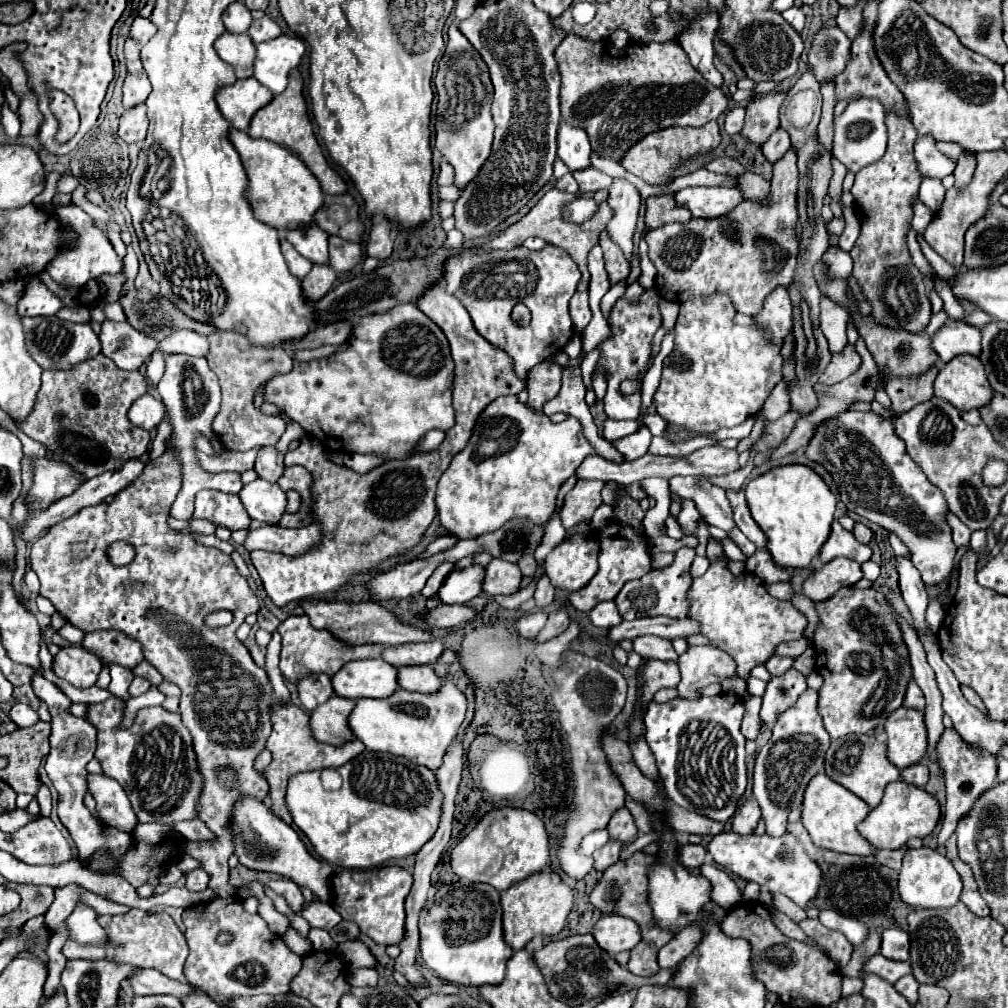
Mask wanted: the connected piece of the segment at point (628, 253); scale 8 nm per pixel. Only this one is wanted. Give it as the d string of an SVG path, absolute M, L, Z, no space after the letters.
M615 178L609 188L609 208L613 210L613 218L607 224L607 232L611 240L623 250L627 262L631 264L633 256L633 234L637 224L637 212L641 206L641 196L635 186L627 180Z

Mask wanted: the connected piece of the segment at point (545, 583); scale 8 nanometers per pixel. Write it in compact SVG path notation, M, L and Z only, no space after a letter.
M543 576L543 578L537 582L537 590L535 590L535 594L533 594L537 606L539 606L539 608L547 608L547 606L553 602L553 596L555 596L555 588L551 586L549 578Z

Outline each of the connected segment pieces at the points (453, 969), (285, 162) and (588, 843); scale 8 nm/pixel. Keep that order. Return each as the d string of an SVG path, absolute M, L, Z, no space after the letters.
M459 880L455 886L451 886L451 890L439 904L433 904L423 912L419 932L421 932L419 940L421 958L425 960L427 968L437 972L437 976L443 978L445 982L453 982L459 986L481 986L481 984L499 984L505 978L507 960L513 956L513 950L505 944L503 938L499 892L493 886Z
M231 128L229 132L229 140L239 152L245 174L249 178L247 200L255 218L277 230L297 228L301 224L313 222L313 214L323 204L323 192L317 178L293 152L285 150L275 142L251 138L245 130L235 130L235 128Z
M595 830L591 834L587 834L587 838L583 838L583 844L581 844L581 854L585 856L591 856L595 850L599 850L599 846L605 846L609 842L609 836L605 830Z

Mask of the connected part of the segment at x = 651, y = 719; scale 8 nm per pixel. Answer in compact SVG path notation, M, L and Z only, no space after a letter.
M719 694L713 698L699 698L695 702L675 698L665 704L651 702L645 722L645 740L655 754L659 776L663 778L667 796L685 810L703 814L717 822L727 822L735 810L737 802L747 788L747 754L745 754L745 738L741 734L741 718L743 718L743 700L731 694Z

